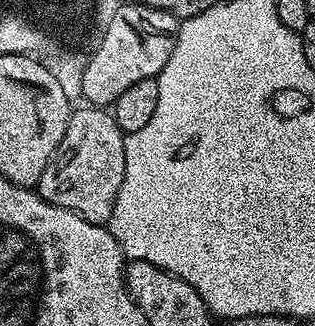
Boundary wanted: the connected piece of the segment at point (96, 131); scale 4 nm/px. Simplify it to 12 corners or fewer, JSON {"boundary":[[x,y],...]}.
{"boundary":[[109,109],[71,113],[36,192],[106,224],[126,139]]}

